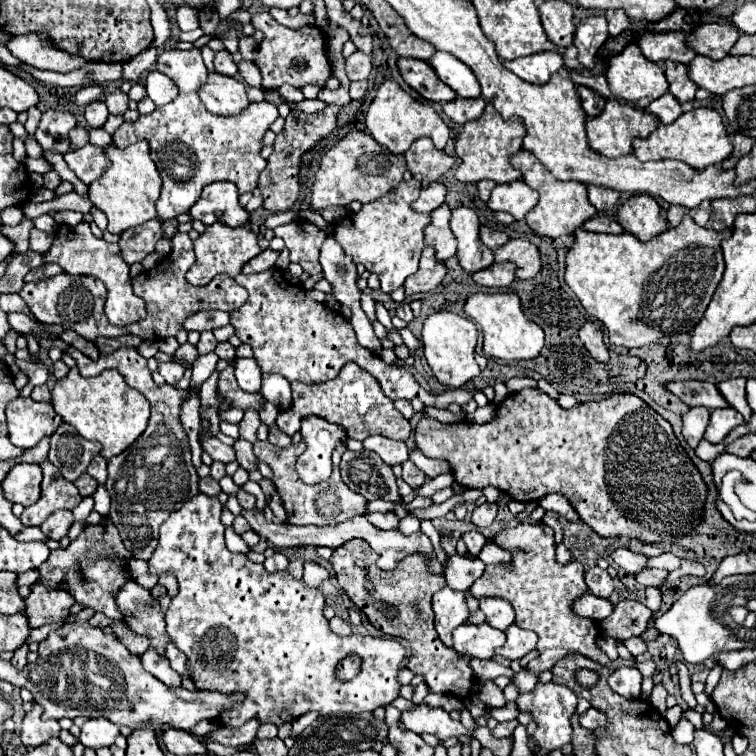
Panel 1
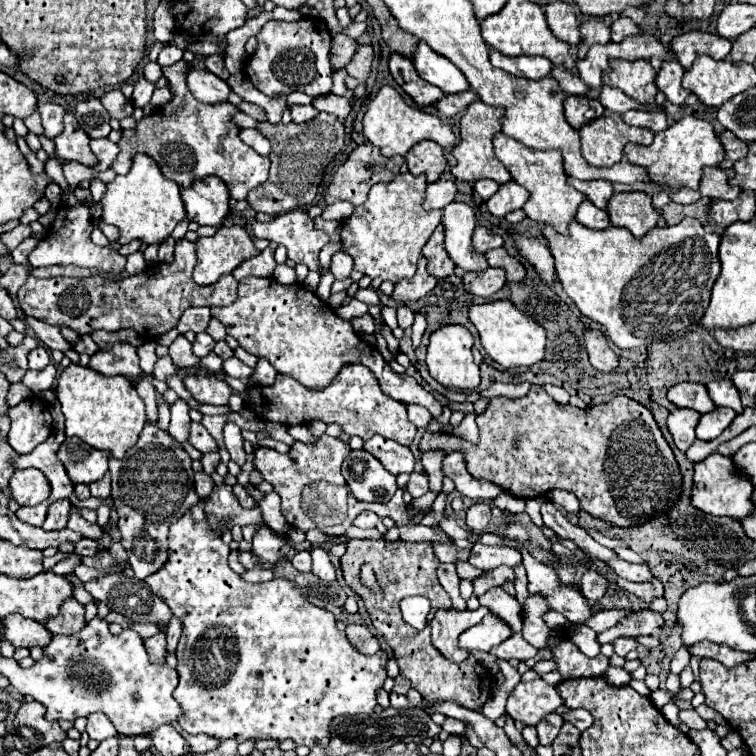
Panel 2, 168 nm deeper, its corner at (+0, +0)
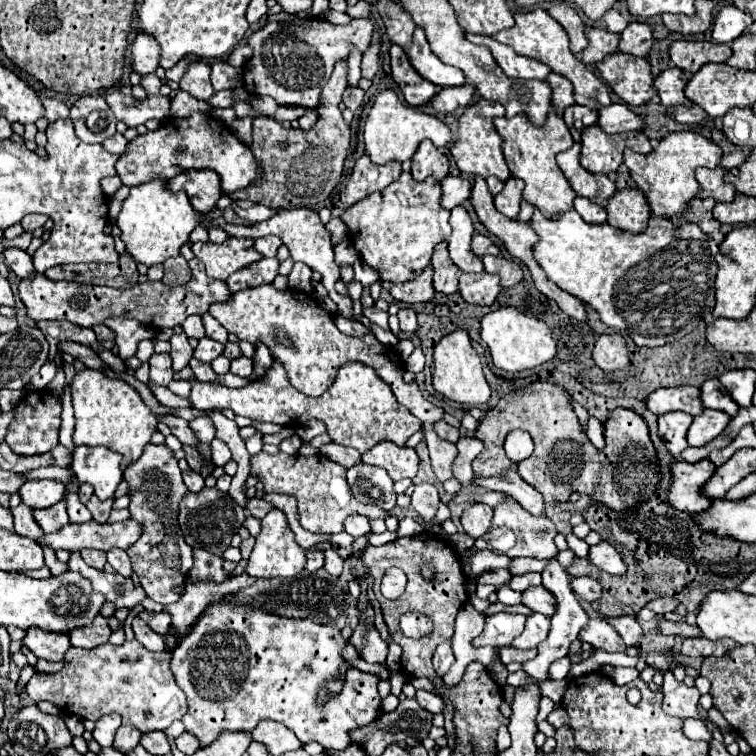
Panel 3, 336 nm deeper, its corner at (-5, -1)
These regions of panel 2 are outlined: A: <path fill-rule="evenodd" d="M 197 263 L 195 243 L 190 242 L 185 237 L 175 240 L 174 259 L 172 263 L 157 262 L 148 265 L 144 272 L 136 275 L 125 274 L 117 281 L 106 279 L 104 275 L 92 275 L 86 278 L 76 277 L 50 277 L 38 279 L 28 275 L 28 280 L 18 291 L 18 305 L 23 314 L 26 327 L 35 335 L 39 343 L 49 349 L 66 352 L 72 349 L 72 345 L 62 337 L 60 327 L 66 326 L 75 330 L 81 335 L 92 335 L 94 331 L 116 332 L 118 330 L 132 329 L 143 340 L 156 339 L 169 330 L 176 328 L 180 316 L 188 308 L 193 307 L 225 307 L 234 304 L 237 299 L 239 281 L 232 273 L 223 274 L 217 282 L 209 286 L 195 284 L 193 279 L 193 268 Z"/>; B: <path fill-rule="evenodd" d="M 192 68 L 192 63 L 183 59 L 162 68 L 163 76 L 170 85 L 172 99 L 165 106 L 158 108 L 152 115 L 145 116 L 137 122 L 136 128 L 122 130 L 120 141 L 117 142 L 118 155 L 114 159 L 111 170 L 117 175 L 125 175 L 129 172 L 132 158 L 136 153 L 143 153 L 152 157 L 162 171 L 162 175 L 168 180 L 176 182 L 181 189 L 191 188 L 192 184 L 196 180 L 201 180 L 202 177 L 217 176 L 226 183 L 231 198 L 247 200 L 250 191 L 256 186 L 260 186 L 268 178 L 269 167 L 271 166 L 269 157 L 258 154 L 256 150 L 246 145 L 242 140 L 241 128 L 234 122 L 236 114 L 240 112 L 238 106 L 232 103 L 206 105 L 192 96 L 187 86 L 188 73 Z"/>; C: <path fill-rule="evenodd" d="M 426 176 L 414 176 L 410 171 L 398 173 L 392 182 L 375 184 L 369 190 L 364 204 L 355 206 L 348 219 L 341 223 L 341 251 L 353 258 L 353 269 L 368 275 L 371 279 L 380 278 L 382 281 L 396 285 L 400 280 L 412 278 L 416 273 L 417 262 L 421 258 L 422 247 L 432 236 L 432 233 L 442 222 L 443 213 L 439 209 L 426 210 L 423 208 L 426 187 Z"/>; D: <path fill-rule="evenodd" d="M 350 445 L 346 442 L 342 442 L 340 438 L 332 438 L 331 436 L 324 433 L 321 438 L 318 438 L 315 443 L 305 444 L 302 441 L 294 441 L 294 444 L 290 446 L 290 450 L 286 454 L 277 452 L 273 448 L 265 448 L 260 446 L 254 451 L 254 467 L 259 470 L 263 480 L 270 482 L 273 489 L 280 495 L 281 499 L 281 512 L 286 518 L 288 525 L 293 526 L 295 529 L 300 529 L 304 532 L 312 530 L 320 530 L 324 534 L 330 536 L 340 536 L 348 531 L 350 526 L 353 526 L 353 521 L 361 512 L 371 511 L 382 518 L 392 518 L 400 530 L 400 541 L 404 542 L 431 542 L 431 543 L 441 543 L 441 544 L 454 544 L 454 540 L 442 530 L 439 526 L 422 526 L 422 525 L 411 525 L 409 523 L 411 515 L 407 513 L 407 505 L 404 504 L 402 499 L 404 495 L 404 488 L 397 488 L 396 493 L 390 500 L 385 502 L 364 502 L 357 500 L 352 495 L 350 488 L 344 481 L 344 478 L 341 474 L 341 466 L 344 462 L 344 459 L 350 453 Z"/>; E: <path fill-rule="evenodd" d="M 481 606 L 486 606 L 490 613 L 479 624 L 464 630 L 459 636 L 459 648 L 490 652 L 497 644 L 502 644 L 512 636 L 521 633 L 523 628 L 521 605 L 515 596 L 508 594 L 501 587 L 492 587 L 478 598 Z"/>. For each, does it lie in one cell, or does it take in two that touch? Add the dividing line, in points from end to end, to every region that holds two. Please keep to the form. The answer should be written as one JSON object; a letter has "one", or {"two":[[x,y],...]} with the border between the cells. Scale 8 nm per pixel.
{"A":{"two":[[24,315],[32,315],[46,323],[59,327]]},"B":"one","C":"one","D":"one","E":{"two":[[490,613],[499,616],[513,632]]}}

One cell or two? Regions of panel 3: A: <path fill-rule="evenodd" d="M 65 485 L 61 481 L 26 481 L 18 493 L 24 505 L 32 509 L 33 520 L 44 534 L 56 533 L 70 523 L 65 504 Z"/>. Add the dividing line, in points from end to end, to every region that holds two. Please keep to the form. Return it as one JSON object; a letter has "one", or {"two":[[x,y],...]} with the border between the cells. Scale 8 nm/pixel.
{"A":{"two":[[63,500],[61,499],[47,508],[32,510]]}}

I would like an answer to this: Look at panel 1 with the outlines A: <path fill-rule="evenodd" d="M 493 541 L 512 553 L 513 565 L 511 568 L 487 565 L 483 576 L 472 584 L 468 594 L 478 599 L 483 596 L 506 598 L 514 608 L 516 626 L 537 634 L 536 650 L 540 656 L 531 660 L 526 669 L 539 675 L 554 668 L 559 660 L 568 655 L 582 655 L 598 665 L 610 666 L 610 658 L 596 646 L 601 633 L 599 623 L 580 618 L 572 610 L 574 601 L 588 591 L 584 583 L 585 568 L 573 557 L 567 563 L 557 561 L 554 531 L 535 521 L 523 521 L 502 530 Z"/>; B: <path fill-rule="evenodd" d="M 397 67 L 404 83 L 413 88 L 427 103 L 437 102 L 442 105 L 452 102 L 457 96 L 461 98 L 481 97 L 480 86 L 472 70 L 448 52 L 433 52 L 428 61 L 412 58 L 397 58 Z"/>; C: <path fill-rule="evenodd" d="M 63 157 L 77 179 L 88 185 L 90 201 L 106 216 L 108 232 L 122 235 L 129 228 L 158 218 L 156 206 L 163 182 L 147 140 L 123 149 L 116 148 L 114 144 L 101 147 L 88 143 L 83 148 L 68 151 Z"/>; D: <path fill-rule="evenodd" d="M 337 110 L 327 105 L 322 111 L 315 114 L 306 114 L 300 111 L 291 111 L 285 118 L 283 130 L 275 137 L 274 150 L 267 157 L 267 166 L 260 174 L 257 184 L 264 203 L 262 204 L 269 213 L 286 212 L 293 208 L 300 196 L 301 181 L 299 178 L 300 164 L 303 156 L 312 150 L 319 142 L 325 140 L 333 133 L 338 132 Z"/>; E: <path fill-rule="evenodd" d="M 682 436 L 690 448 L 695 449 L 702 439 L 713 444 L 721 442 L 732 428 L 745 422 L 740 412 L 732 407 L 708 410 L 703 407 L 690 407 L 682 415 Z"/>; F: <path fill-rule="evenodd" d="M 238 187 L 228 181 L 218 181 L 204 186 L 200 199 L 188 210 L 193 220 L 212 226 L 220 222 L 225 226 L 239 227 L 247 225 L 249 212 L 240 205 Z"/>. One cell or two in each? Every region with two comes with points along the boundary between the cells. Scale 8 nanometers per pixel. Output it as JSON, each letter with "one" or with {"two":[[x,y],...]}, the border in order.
{"A":"one","B":{"two":[[427,61],[435,75],[457,95]]},"C":{"two":[[105,147],[106,156],[110,163],[89,187]]},"D":"one","E":{"two":[[710,410],[703,432],[704,438]]},"F":"one"}

